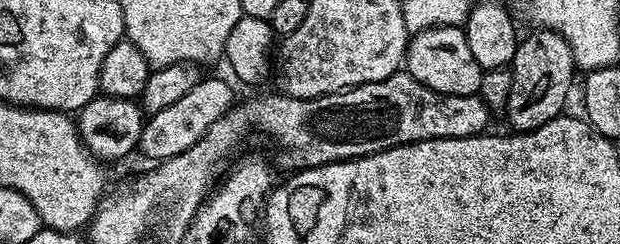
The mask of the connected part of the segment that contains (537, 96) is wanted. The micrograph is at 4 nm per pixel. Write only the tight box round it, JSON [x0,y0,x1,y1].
[504,27,576,133]

